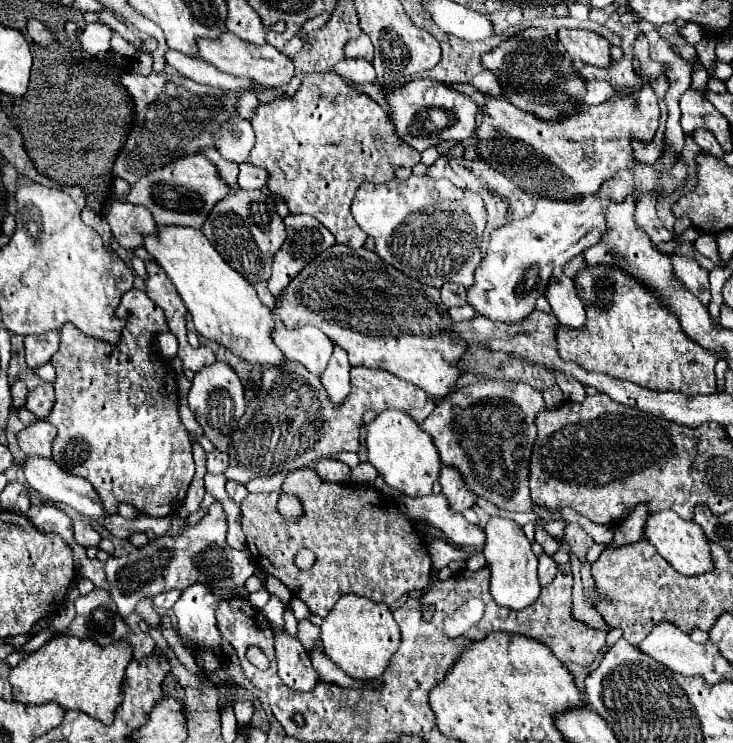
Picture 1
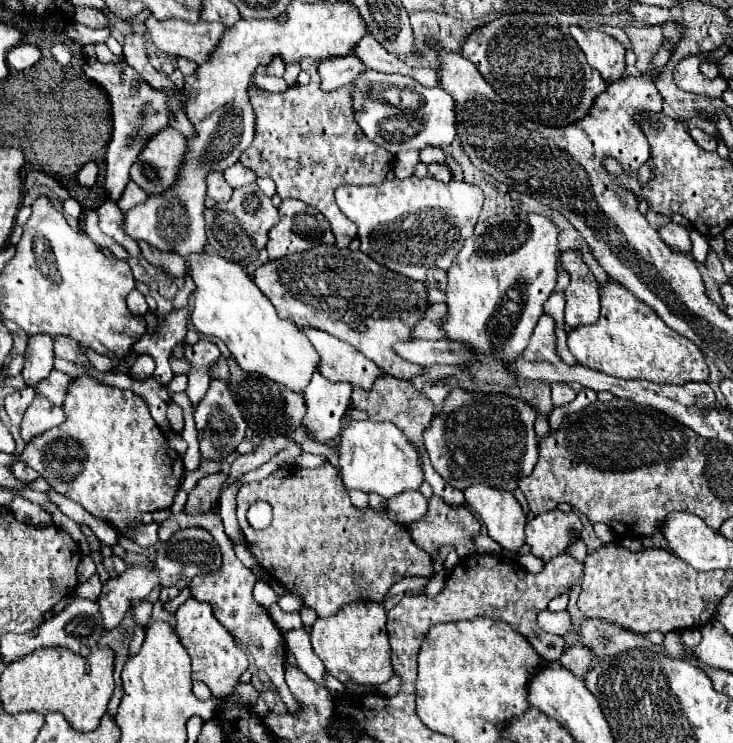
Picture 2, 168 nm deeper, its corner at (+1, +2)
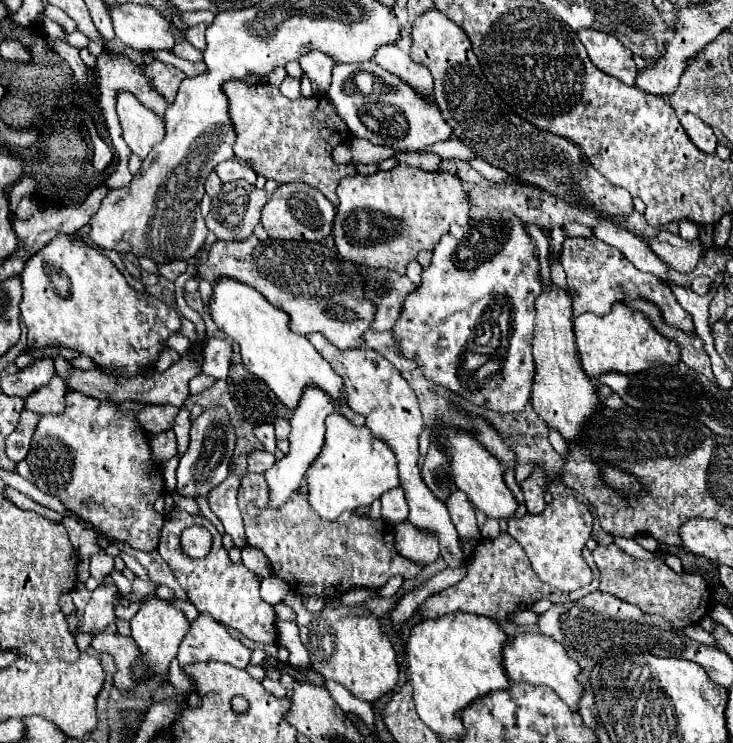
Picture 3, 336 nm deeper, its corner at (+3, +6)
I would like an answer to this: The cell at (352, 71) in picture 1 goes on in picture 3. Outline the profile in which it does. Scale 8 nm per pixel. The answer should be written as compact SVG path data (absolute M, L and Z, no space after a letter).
M310 51L304 57L300 57L300 65L312 81L314 95L324 95L332 81L332 67L336 65L336 61L332 61L332 57L328 57L326 53Z

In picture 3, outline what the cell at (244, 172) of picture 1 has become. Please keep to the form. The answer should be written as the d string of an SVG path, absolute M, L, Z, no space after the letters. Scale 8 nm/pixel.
M228 159L224 163L220 163L216 167L216 173L218 177L226 183L226 181L238 181L238 179L244 179L248 183L254 183L256 181L256 173L250 169L250 167L244 167L240 161L236 159Z

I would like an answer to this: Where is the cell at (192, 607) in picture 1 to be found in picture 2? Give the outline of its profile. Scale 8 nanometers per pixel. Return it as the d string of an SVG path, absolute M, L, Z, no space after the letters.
M188 599L178 611L176 611L176 631L182 637L182 643L186 645L190 659L192 659L192 679L202 681L210 687L216 699L224 699L232 693L232 689L238 685L240 675L248 669L248 657L242 647L236 647L234 637L228 633L226 627L218 623L218 619L212 615L210 605Z

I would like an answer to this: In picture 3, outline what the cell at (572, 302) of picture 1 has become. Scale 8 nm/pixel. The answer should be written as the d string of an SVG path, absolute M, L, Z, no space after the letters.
M568 237L562 245L562 267L568 277L568 293L572 299L572 313L574 317L582 313L594 313L594 315L606 315L614 301L622 301L624 295L628 299L644 297L654 301L662 309L662 317L668 325L680 327L684 331L692 331L692 317L678 305L672 291L660 283L658 277L652 273L638 271L616 247L610 247L602 243L596 237L580 239L580 237Z

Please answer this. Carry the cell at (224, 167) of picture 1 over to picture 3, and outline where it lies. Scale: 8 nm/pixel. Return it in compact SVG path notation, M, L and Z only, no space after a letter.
M214 171L208 175L204 185L206 185L206 193L208 193L210 197L216 197L216 195L220 193L220 189L222 189L222 181L220 181L219 177Z

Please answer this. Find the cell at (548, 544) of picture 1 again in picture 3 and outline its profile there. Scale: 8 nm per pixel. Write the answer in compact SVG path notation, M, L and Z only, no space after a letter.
M556 495L540 515L510 519L508 533L522 545L532 569L544 583L560 591L574 591L586 587L592 581L592 571L580 555L592 533L592 521L594 519L588 505L580 503L574 495Z

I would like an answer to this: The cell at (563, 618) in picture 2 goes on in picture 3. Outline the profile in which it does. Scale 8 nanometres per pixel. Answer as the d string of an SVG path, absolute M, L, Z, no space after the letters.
M528 609L528 611L518 611L512 621L514 621L516 625L534 625L534 623L538 621L538 617L540 617L538 613L534 613L534 611Z

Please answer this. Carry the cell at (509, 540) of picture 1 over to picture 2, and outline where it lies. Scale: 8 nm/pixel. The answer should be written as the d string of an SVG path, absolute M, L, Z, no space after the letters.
M476 483L464 489L464 497L496 543L508 551L516 551L524 545L526 515L512 493L486 483Z

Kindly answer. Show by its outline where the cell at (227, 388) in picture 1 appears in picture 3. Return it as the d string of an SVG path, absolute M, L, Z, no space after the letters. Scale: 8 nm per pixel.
M212 407L202 411L202 415L192 421L190 447L178 465L176 491L184 497L196 497L196 495L206 497L216 485L220 485L228 477L228 467L234 455L234 447L236 447L236 433L234 433L234 425L230 423L228 411L224 407Z

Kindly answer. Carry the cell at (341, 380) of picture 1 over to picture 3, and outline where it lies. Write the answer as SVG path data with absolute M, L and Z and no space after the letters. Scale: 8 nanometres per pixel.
M308 385L308 389L304 389L304 393L302 393L300 405L292 411L292 419L290 419L292 431L290 431L290 437L288 437L290 453L284 459L276 461L272 465L272 469L264 473L268 487L270 487L270 505L272 507L284 505L284 501L292 495L292 491L298 489L308 465L320 455L320 449L324 445L324 421L332 413L334 413L334 405L332 405L332 401L328 401L328 395L322 389Z

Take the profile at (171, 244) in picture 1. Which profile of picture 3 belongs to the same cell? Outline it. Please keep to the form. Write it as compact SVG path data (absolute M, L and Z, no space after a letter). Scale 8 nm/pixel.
M232 277L214 281L208 315L224 335L232 337L232 341L240 345L244 367L260 377L288 409L296 409L302 389L308 383L316 383L318 387L322 387L334 403L344 397L342 379L334 373L328 361L324 361L324 357L318 357L316 349L304 335L292 333L292 329L288 329L288 313L270 305L268 299L256 289L240 281L232 281Z

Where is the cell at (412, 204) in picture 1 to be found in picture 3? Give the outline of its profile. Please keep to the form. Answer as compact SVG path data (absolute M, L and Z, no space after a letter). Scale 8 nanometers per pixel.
M398 165L392 171L378 171L374 175L344 177L338 185L340 207L336 211L336 225L332 229L338 253L350 261L358 261L368 267L388 267L400 275L406 275L410 261L418 257L420 251L434 251L440 237L448 233L450 225L468 225L472 203L460 177L452 173L426 173L408 165Z

